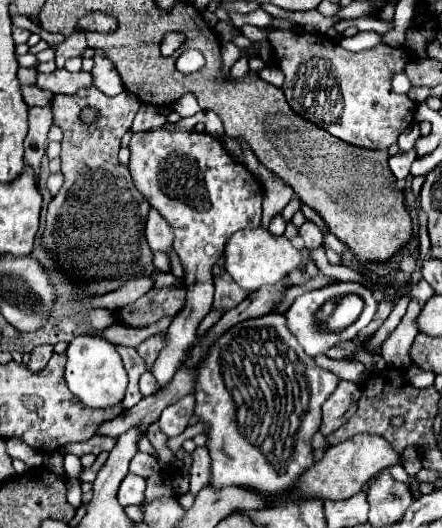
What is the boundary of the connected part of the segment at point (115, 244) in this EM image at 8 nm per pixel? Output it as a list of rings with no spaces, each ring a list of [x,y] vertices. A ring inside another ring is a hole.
[[[82,88],[72,96],[66,94],[56,94],[52,98],[52,114],[54,114],[54,124],[62,128],[64,138],[62,138],[62,174],[64,174],[64,184],[60,188],[60,194],[52,198],[46,214],[46,228],[42,232],[42,248],[52,254],[52,260],[58,268],[60,274],[64,276],[74,276],[72,286],[76,282],[124,282],[130,278],[138,276],[150,276],[154,280],[154,288],[144,294],[134,304],[128,304],[124,308],[118,308],[118,314],[124,318],[122,322],[132,328],[146,328],[150,324],[156,324],[164,316],[174,316],[182,306],[184,306],[184,284],[176,278],[170,276],[170,272],[160,272],[152,266],[152,250],[146,242],[144,236],[144,226],[146,226],[146,214],[150,210],[148,200],[134,188],[134,182],[130,178],[128,168],[120,166],[118,162],[118,150],[120,150],[120,140],[122,136],[130,130],[132,120],[136,112],[140,110],[138,98],[124,90],[122,94],[110,98],[98,88]],[[84,106],[90,106],[100,112],[100,118],[94,126],[82,126],[80,122],[80,110]]]

